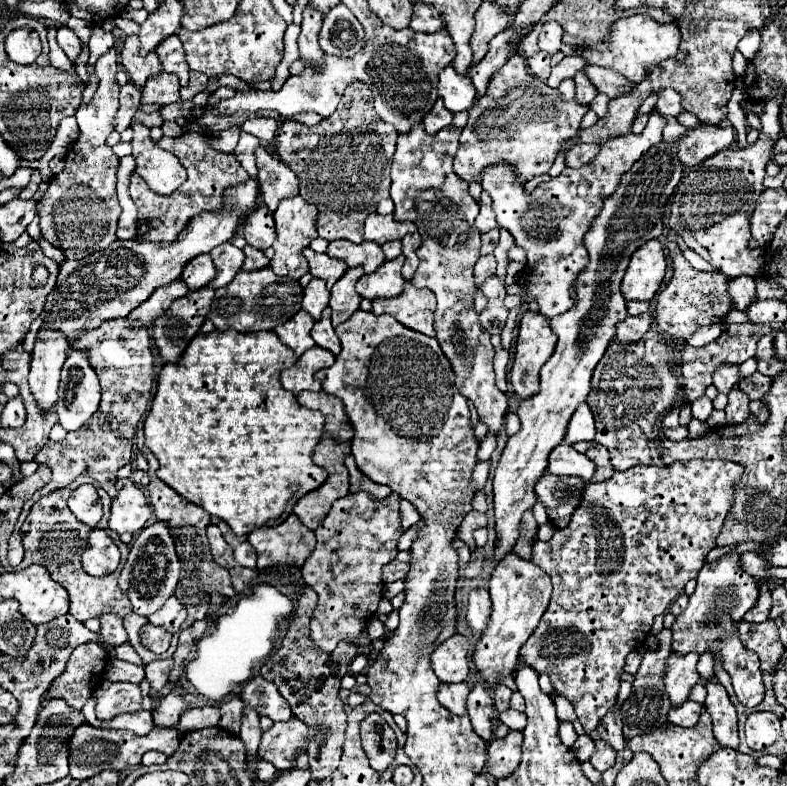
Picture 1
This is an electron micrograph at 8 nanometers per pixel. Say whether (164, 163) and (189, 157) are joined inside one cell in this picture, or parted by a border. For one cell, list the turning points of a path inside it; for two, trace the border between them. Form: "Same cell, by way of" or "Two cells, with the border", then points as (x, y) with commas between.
Two cells, with the border (177, 189), (187, 179), (186, 170), (174, 154), (159, 148), (156, 141)

